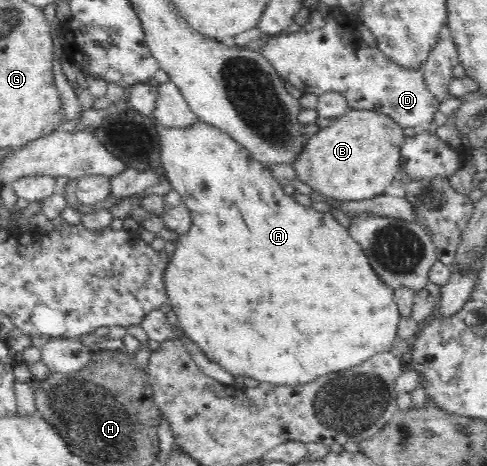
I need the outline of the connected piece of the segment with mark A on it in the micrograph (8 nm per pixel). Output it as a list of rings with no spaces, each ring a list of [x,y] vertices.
[[[200,121],[190,129],[158,127],[158,133],[162,137],[161,163],[165,171],[164,175],[182,196],[191,215],[191,226],[188,233],[181,234],[177,239],[176,251],[169,258],[164,273],[167,299],[174,305],[180,325],[184,327],[182,329],[184,335],[202,347],[202,351],[212,361],[224,367],[238,379],[252,377],[256,381],[280,386],[308,383],[321,375],[356,367],[373,355],[390,352],[398,337],[398,323],[401,319],[400,308],[394,299],[395,289],[388,286],[376,273],[362,247],[350,235],[349,228],[338,222],[334,212],[320,212],[312,206],[296,203],[292,195],[284,193],[283,186],[276,181],[269,167],[264,166],[260,160],[254,159],[243,145],[213,125]]]

